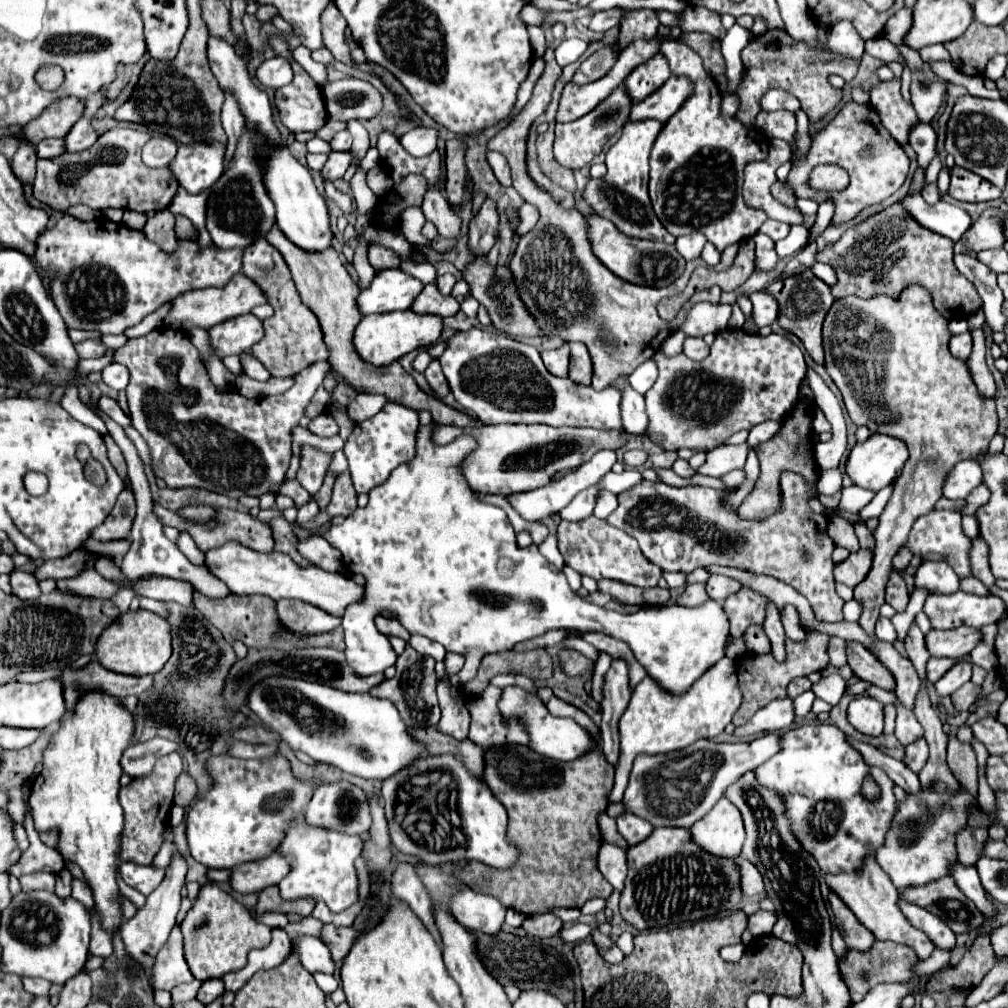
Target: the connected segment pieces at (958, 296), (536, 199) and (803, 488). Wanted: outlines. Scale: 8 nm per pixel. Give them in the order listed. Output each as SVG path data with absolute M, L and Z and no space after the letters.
M892 204L868 216L854 228L848 228L836 244L820 250L816 260L828 262L836 270L840 280L832 286L836 298L870 298L880 294L898 298L910 284L920 284L932 294L934 308L946 320L952 320L952 316L970 316L970 312L976 312L982 306L974 284L956 270L952 262L952 246L952 240L922 228L902 210L900 204Z
M546 48L544 62L546 68L538 78L528 104L504 130L500 130L488 142L488 150L496 150L506 156L512 170L512 186L518 190L518 194L540 210L538 224L518 242L514 258L510 260L510 272L514 274L518 296L522 296L526 310L534 316L534 320L538 320L538 326L546 338L562 338L566 342L582 340L586 344L594 362L592 388L604 390L616 378L632 374L642 362L650 360L662 342L678 330L678 322L664 322L656 312L656 304L662 298L678 294L678 284L666 288L650 288L630 284L614 276L594 256L594 252L590 252L590 238L586 236L584 216L576 208L566 210L558 206L546 192L538 190L526 174L524 158L530 124L546 110L554 82L562 72L554 60L552 48Z
M782 474L782 508L768 516L766 520L752 522L742 520L736 512L724 510L720 506L722 492L716 492L714 488L704 486L686 486L686 488L674 488L664 482L648 482L642 480L634 488L618 494L618 508L608 516L608 522L630 536L634 536L640 544L642 554L652 560L654 564L662 566L666 572L692 572L696 566L706 564L722 564L722 566L736 566L754 574L770 574L792 588L796 588L802 596L808 598L816 620L824 622L840 622L842 620L842 604L844 600L834 592L834 576L832 576L832 548L834 542L826 536L826 524L828 518L824 514L814 514L806 500L812 496L818 496L816 486L808 486L806 480L798 474Z

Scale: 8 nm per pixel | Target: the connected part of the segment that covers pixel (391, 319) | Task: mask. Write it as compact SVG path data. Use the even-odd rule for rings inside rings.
M412 310L406 312L388 312L388 314L370 314L360 320L360 324L354 330L352 344L362 360L366 360L372 366L388 366L402 358L404 354L434 344L440 338L442 332L442 318L432 314L414 314Z

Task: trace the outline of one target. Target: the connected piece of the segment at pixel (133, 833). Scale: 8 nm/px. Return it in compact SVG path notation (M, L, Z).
M178 752L162 756L156 762L156 768L148 776L134 778L128 786L120 788L120 804L124 808L124 830L120 840L120 852L118 858L122 862L138 862L148 866L156 852L162 846L162 828L166 826L168 812L172 808L172 796L174 796L174 782L184 772L184 762Z

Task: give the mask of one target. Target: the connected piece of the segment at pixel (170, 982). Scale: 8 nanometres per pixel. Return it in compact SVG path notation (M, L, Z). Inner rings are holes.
M176 924L170 932L168 942L158 952L158 962L154 966L154 976L158 976L158 990L172 990L182 982L192 982L194 976L186 964L182 948L182 932Z

